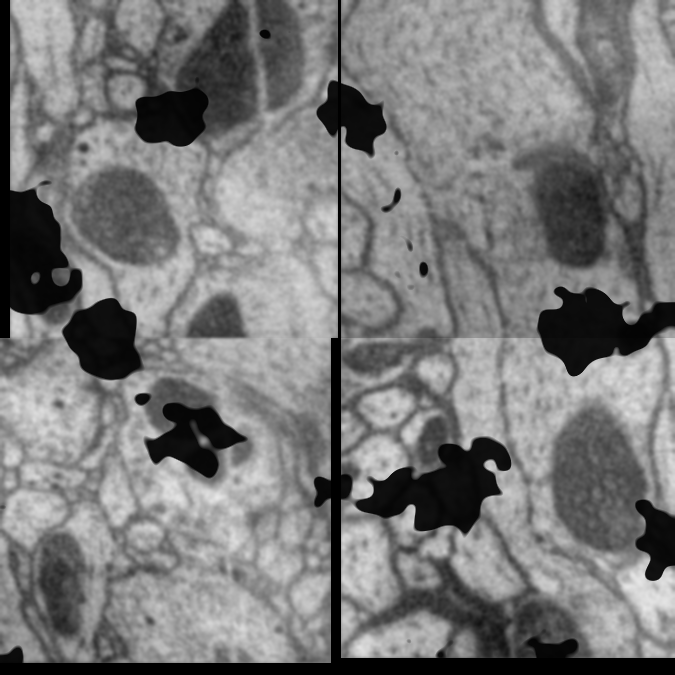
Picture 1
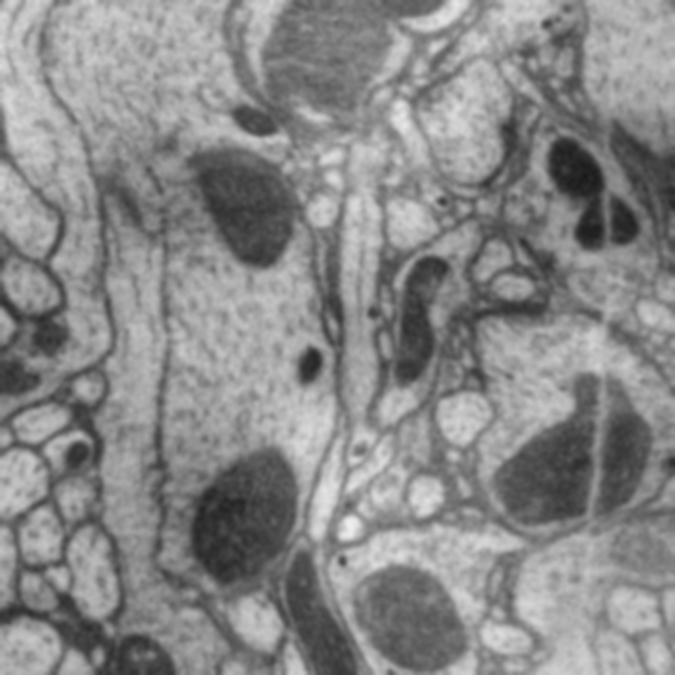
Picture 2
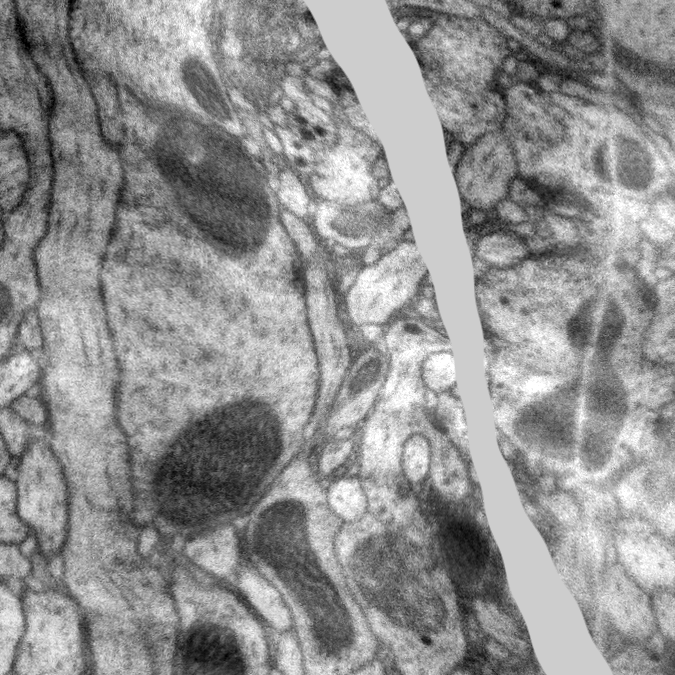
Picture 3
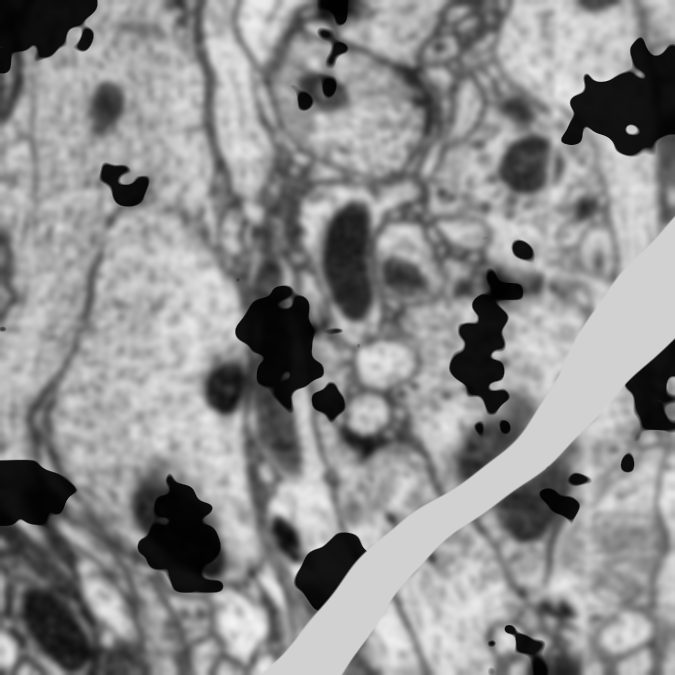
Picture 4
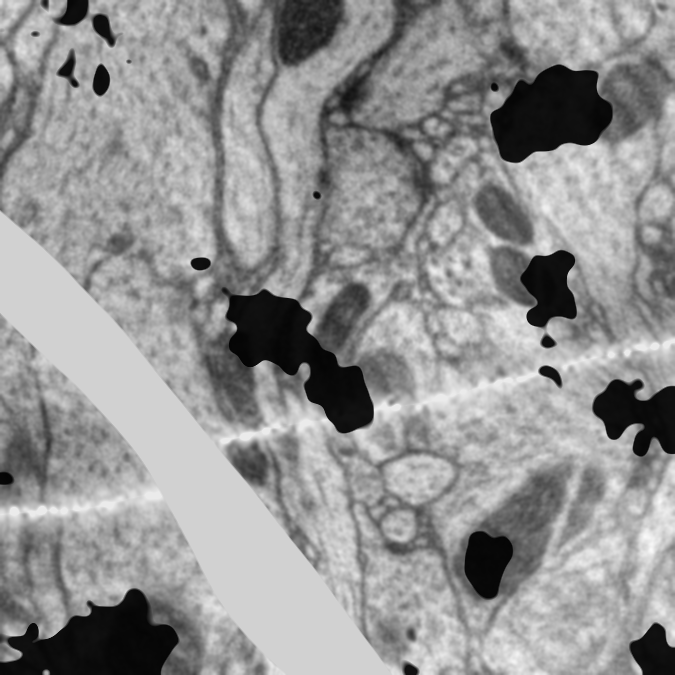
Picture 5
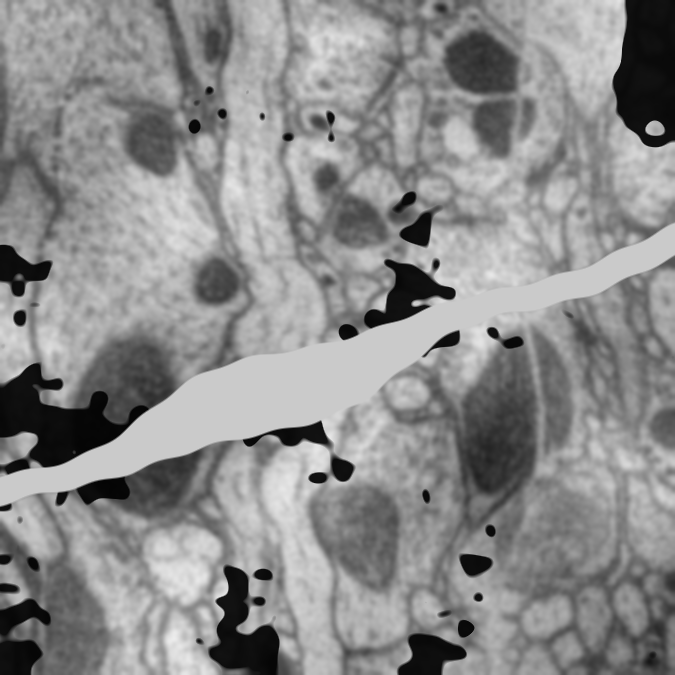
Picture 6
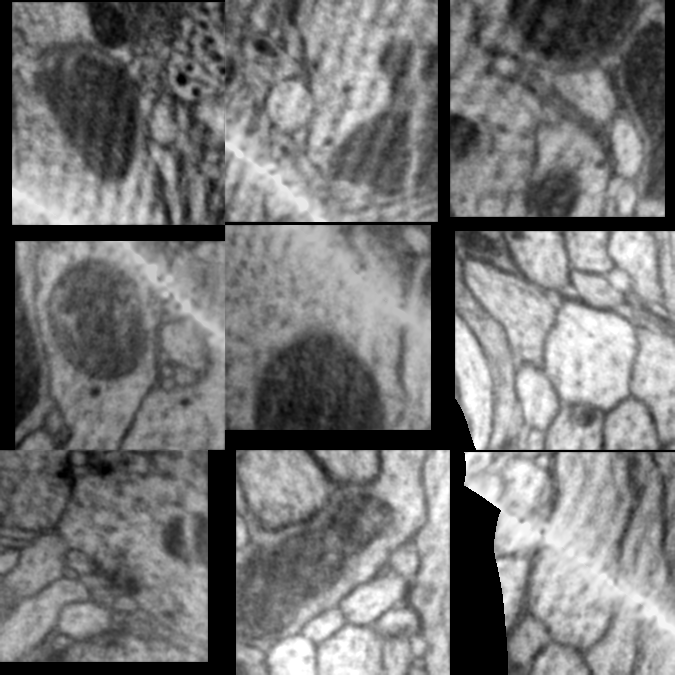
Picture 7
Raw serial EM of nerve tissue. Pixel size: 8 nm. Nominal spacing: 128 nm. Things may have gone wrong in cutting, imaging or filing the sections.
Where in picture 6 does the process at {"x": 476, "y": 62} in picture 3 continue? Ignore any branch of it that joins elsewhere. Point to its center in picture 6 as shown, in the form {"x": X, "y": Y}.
{"x": 344, "y": 53}

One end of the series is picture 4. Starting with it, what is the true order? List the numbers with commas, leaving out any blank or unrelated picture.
4, 5, 6, 1, 2, 7, 3

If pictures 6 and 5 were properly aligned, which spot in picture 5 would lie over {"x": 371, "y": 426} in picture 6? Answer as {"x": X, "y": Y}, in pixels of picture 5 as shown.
{"x": 376, "y": 556}

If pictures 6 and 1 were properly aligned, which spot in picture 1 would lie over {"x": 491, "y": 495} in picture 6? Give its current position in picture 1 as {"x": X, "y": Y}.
{"x": 225, "y": 151}

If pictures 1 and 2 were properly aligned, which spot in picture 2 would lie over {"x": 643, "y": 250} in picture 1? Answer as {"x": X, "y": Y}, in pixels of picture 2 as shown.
{"x": 322, "y": 264}

